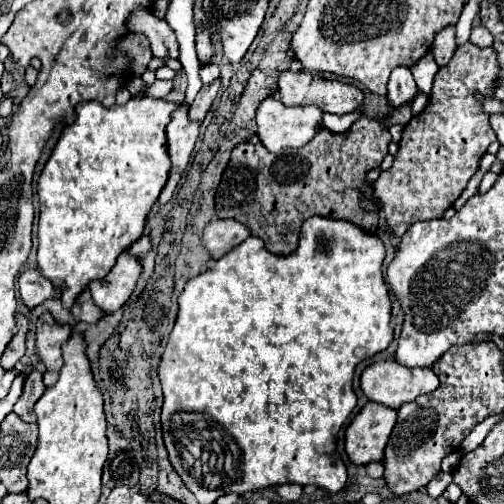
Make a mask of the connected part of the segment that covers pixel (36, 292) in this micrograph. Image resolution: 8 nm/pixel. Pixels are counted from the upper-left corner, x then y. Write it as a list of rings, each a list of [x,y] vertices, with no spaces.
[[[30,267],[30,269],[24,269],[20,273],[20,277],[18,277],[18,291],[20,291],[22,303],[28,309],[34,309],[40,303],[44,303],[46,299],[56,297],[54,287],[50,285],[50,281],[46,281],[46,277],[42,277],[38,267]]]

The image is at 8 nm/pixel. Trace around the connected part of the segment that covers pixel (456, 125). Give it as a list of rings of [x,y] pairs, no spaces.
[[[470,41],[456,49],[448,65],[440,67],[428,107],[408,121],[392,167],[382,171],[374,181],[374,195],[382,203],[386,221],[396,237],[402,237],[416,221],[442,217],[476,173],[488,145],[496,141],[496,133],[490,127],[490,115],[482,109],[474,93],[492,97],[498,73],[500,63],[496,49],[482,49]]]

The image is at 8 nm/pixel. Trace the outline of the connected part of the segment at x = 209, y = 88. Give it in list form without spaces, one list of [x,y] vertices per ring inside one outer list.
[[[220,77],[214,79],[210,85],[202,85],[200,93],[196,95],[192,107],[190,107],[190,119],[194,121],[204,121],[206,113],[210,111],[216,95],[218,95],[218,89],[220,89]]]

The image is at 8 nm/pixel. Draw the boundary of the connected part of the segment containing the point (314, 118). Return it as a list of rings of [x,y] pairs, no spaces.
[[[268,97],[260,103],[256,121],[258,137],[270,151],[302,147],[324,129],[322,109],[316,105],[308,105],[308,111],[304,107],[286,107],[276,97]]]

